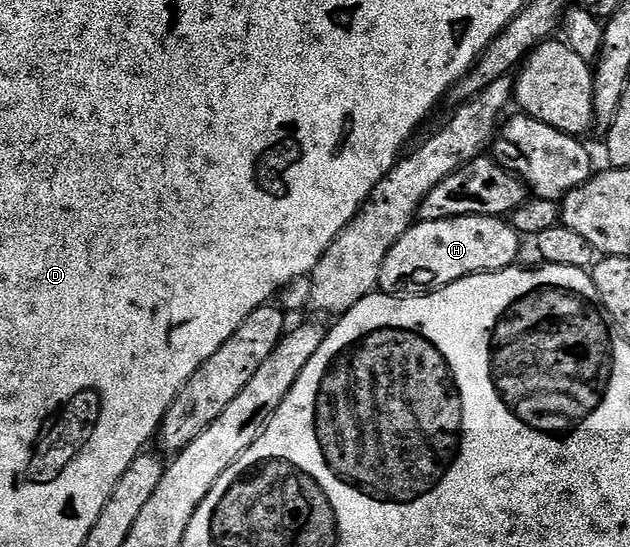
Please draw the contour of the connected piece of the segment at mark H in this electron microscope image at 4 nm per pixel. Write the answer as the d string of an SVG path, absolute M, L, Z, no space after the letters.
M468 216L467 218L449 218L435 222L418 222L411 226L400 240L388 252L384 260L384 268L380 268L378 290L383 294L395 296L417 296L423 292L440 290L461 278L473 274L490 274L494 270L508 270L515 265L518 258L518 242L520 236L514 231L509 221L502 218L485 218L484 216Z

